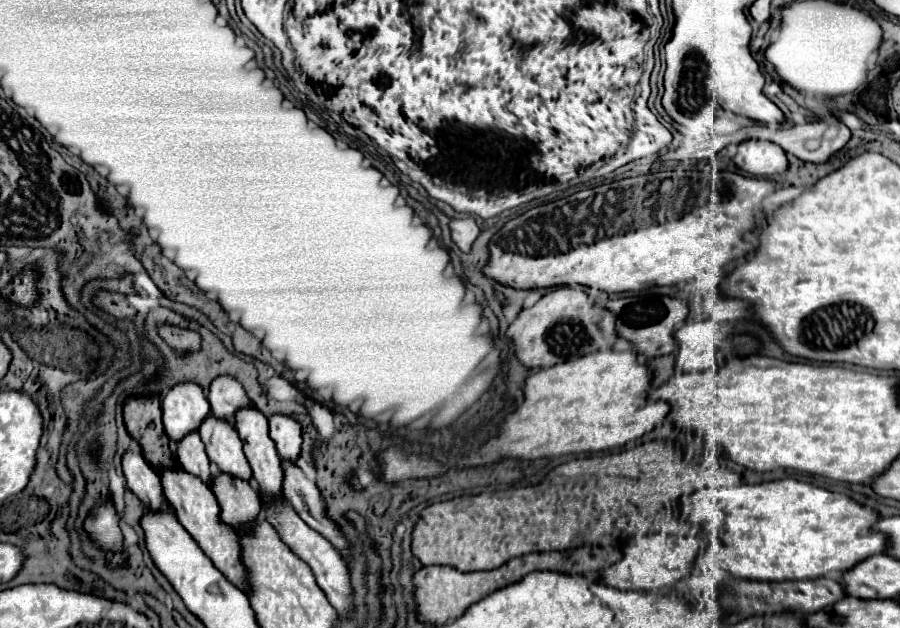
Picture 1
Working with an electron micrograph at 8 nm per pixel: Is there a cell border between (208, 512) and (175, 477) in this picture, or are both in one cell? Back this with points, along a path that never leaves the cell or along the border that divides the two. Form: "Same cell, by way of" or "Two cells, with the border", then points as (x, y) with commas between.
Same cell, by way of (203, 500)

